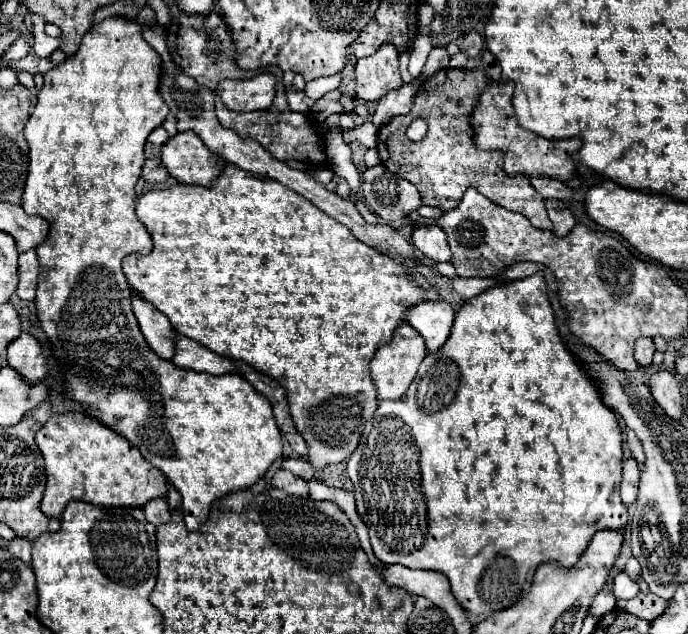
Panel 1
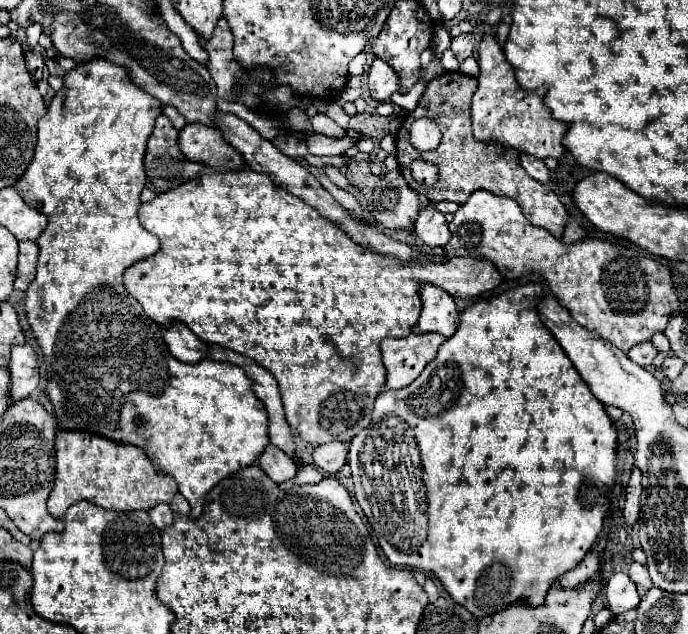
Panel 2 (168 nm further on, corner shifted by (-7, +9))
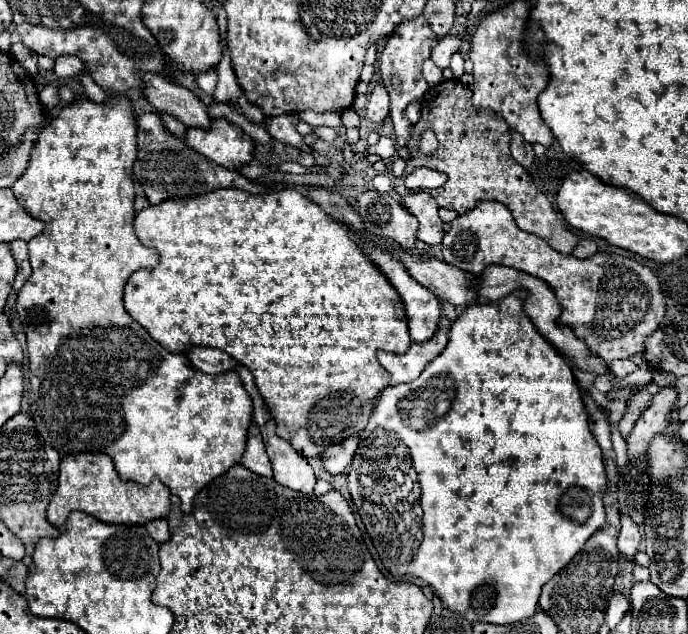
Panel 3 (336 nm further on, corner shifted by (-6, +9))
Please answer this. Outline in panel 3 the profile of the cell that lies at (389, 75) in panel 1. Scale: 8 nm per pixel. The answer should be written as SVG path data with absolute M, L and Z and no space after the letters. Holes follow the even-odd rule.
M377 85L371 91L371 95L369 95L365 117L371 119L373 123L381 123L387 115L389 115L389 97L387 97L387 91L383 89L383 85Z

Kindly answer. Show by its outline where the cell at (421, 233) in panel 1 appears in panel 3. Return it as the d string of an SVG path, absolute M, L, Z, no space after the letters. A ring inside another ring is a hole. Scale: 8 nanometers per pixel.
M411 193L405 195L401 199L401 205L419 221L419 231L417 231L417 239L427 243L427 245L439 245L445 231L443 231L443 223L439 219L439 207L435 203L435 199L427 193Z

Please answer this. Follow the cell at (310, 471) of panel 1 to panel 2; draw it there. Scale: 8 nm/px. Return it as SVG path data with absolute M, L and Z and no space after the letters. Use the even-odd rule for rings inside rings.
M324 443L314 449L314 465L326 473L336 473L346 461L344 443Z

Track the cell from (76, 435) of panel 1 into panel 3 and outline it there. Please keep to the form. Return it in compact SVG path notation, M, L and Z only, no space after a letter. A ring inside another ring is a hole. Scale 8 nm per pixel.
M81 453L71 455L61 461L61 473L59 473L59 487L53 495L53 501L47 509L47 519L51 525L61 527L65 525L71 511L83 511L87 515L93 515L95 519L103 523L113 525L145 525L155 519L167 519L171 509L169 503L169 489L155 481L155 487L145 487L131 481L121 481L113 461L107 459L103 453Z

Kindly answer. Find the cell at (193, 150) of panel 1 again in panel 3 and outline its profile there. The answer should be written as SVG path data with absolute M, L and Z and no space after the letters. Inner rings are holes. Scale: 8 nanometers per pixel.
M225 117L213 119L207 129L189 129L185 133L185 141L197 153L213 159L227 169L237 169L249 163L255 149L255 141L241 127L229 123Z

